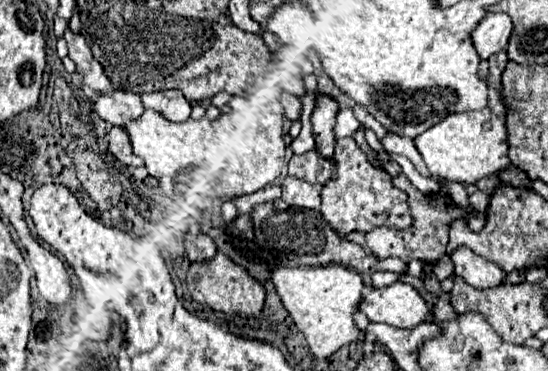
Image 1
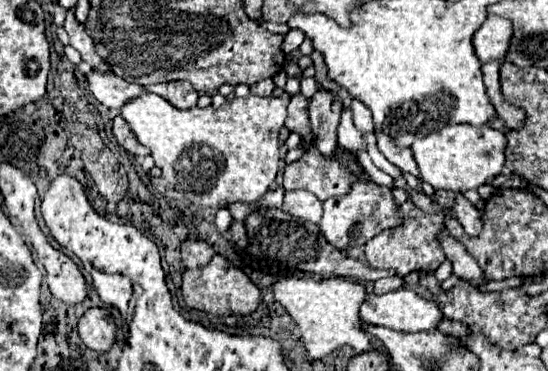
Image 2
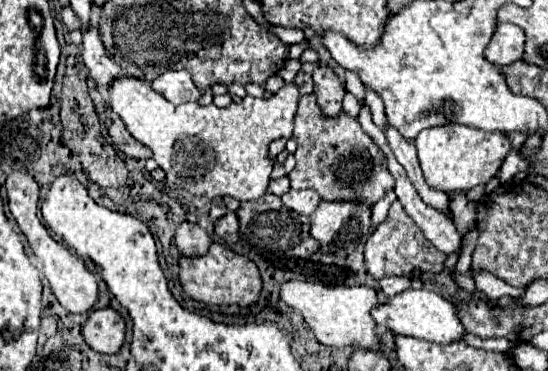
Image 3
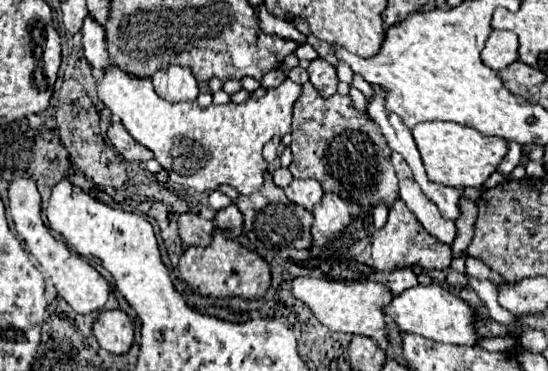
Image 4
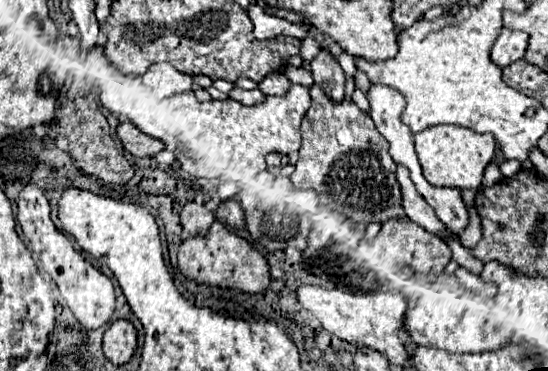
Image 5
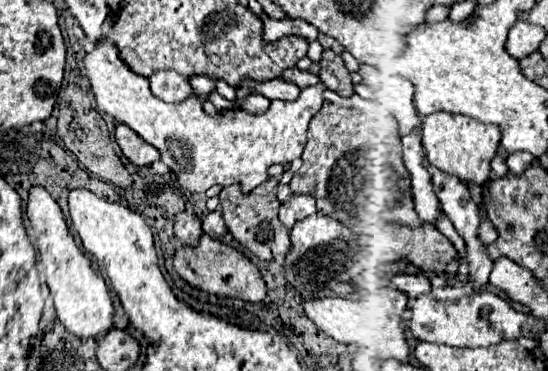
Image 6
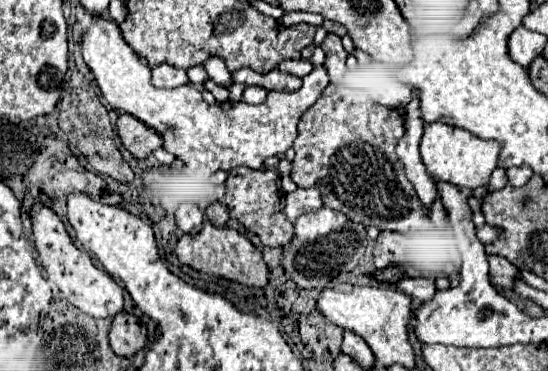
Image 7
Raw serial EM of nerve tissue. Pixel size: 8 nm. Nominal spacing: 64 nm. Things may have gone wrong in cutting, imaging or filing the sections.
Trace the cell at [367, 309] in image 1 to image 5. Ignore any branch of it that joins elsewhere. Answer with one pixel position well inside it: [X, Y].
[449, 321]

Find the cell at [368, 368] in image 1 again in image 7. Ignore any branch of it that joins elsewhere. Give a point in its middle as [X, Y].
[356, 349]

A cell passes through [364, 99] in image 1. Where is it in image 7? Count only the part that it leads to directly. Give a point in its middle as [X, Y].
[471, 83]

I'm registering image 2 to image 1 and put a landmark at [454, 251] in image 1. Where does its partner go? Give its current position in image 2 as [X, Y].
[452, 256]

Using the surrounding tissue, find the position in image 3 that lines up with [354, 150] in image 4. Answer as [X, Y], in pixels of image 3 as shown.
[359, 165]

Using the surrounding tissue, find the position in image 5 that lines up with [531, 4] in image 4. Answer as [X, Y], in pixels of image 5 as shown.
[537, 3]

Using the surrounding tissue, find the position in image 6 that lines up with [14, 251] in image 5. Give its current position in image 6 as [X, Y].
[15, 245]

